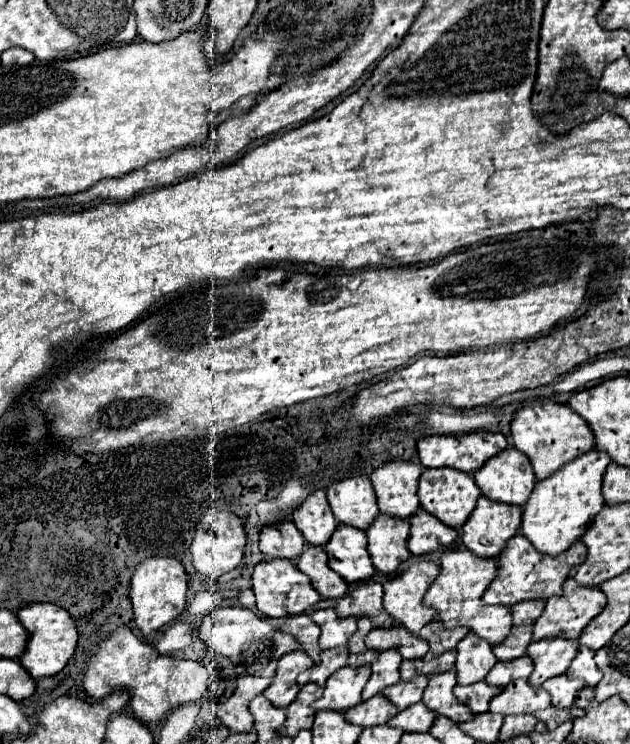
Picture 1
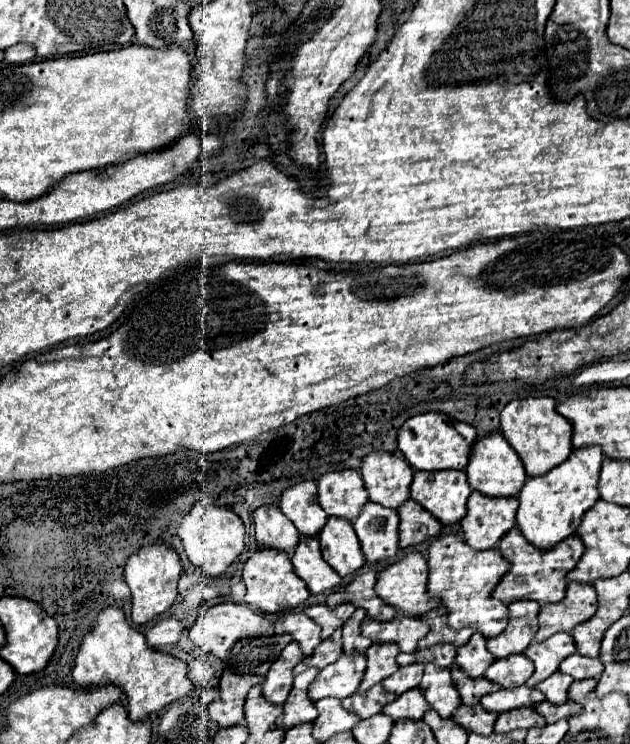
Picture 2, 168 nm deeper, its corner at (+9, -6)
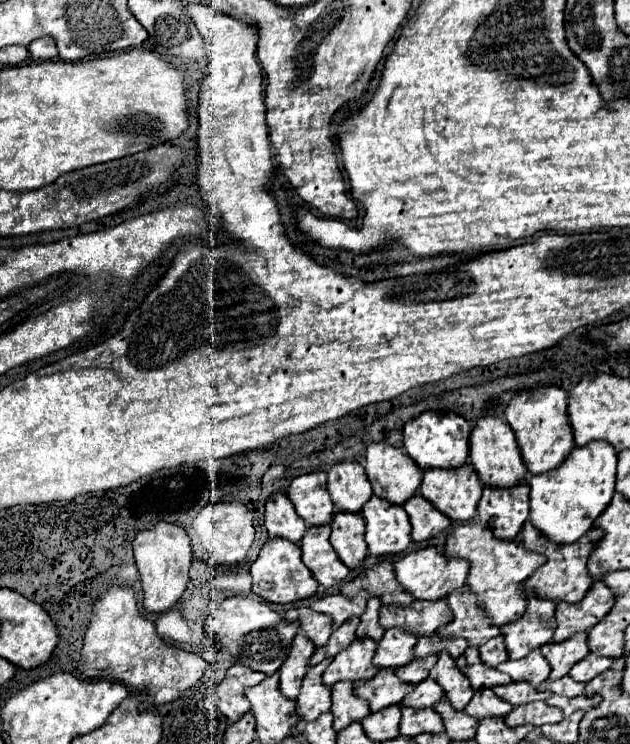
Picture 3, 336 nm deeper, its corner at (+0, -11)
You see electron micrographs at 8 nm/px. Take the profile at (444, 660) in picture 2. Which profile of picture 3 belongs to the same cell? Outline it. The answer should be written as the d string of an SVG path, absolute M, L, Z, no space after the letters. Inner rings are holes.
M455 638L455 640L443 640L443 648L449 656L453 658L459 658L467 648L467 640L465 638Z

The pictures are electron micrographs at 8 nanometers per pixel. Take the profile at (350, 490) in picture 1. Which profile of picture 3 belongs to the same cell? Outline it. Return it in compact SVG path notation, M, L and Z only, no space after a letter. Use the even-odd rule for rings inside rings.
M343 462L327 472L327 488L335 504L335 512L359 514L365 502L371 500L371 484L365 470L357 462Z

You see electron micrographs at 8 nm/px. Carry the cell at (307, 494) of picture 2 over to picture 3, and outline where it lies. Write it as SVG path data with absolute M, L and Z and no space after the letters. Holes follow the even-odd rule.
M325 472L303 474L295 478L287 490L295 512L309 526L327 526L333 520L333 502L325 488Z

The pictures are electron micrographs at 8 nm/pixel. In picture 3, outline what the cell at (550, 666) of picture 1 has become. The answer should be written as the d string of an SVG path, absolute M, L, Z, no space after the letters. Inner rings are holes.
M577 632L577 636L571 636L569 640L557 644L557 642L549 642L541 648L541 654L545 656L545 660L551 666L551 674L549 674L549 682L555 682L559 678L563 678L565 674L569 674L571 666L579 660L583 660L589 654L587 648L587 632Z

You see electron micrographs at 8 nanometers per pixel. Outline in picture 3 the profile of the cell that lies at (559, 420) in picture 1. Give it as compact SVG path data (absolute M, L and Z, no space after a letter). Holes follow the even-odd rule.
M557 386L537 388L533 392L519 394L509 402L505 418L517 436L523 462L531 474L555 470L569 456L571 448L575 448L573 428L567 418L567 392Z

